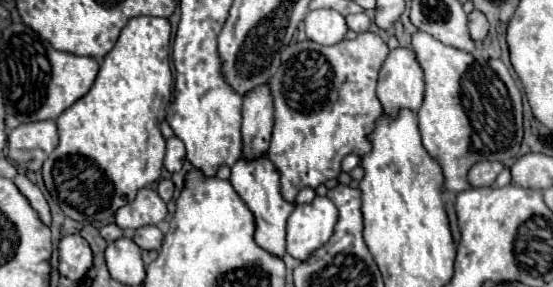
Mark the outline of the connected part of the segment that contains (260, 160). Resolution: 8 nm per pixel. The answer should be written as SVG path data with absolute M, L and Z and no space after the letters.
M261 155L255 159L243 159L241 157L231 167L231 179L229 181L235 187L237 195L247 203L247 207L255 215L255 223L257 223L255 241L265 251L271 251L273 255L283 257L285 255L285 223L287 223L287 217L291 215L291 211L295 209L295 205L285 201L281 195L281 183L279 183L277 167L271 163L271 159L267 155Z

